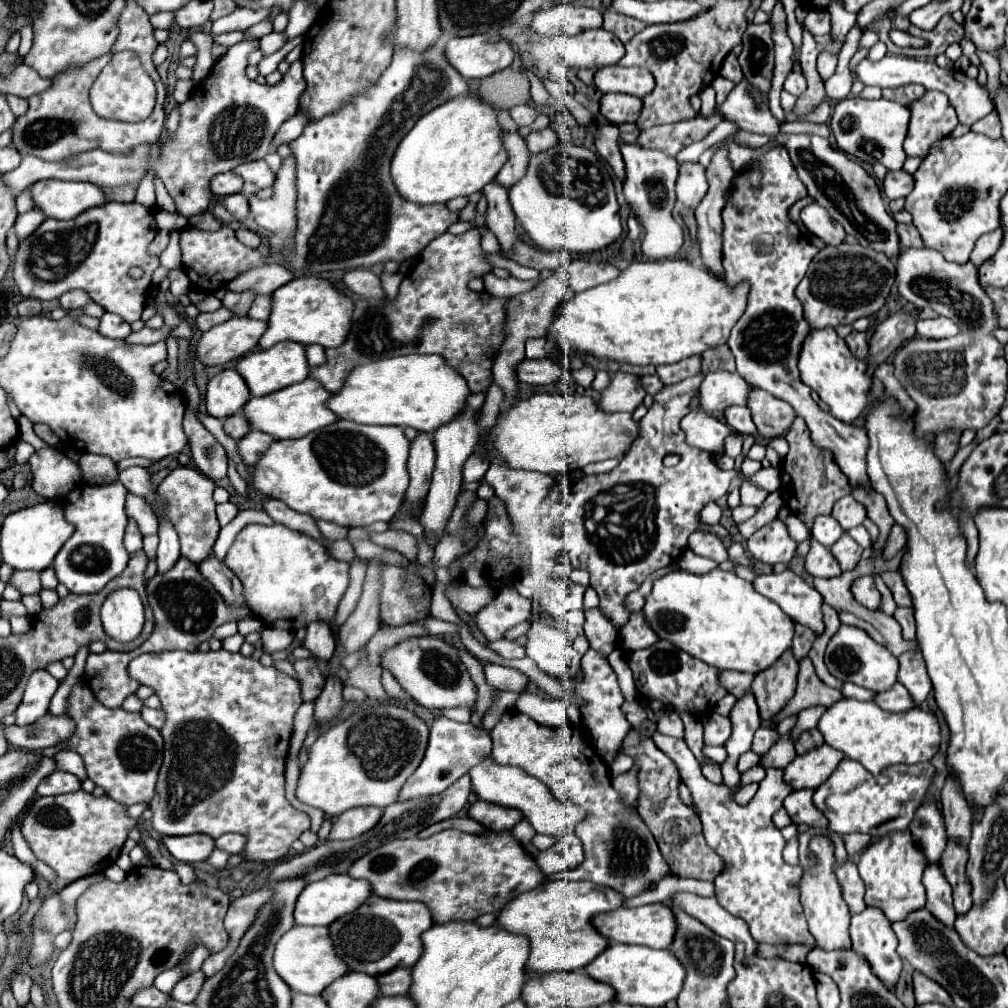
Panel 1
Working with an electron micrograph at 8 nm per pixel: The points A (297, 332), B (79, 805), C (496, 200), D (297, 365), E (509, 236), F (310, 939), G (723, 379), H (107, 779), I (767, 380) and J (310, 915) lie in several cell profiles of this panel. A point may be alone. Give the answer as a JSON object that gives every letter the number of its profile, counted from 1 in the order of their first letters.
{"A":1,"B":2,"C":3,"D":4,"E":3,"F":5,"G":6,"H":7,"I":8,"J":9}

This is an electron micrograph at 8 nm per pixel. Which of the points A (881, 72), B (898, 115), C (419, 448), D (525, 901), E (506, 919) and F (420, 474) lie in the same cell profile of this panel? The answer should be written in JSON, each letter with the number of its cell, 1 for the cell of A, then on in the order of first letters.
{"A":1,"B":2,"C":3,"D":4,"E":4,"F":3}

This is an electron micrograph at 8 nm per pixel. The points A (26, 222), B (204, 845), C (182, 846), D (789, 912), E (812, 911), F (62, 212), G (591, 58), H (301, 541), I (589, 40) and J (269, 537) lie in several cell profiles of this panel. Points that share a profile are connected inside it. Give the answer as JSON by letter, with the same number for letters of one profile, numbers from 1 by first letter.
{"A":1,"B":2,"C":2,"D":3,"E":4,"F":5,"G":6,"H":7,"I":6,"J":7}

